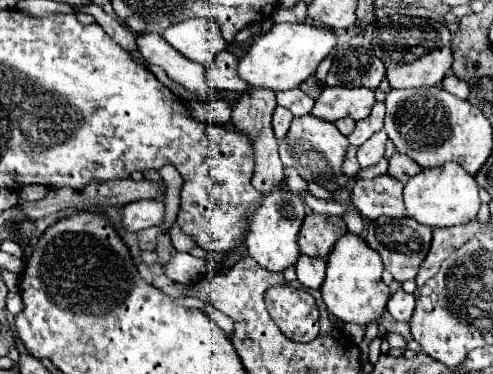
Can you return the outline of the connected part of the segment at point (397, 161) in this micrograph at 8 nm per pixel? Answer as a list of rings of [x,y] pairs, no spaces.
[[[394,153],[394,155],[388,159],[388,163],[390,163],[388,173],[392,173],[392,175],[394,175],[398,181],[402,181],[402,183],[406,183],[412,175],[416,175],[416,171],[422,169],[416,161],[408,159],[408,155],[402,155],[402,153]]]

